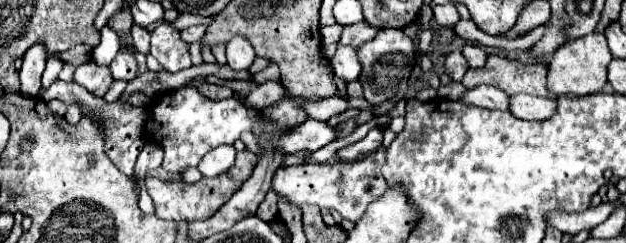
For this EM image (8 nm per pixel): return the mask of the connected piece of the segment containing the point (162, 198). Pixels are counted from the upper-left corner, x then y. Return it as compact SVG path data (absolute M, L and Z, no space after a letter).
M251 151L237 153L235 169L227 173L227 177L215 177L215 179L203 179L199 183L185 183L185 181L159 181L155 177L147 177L147 191L153 197L155 215L159 219L169 221L201 221L213 217L213 213L231 199L231 195L249 179L249 175L255 169L255 155Z

